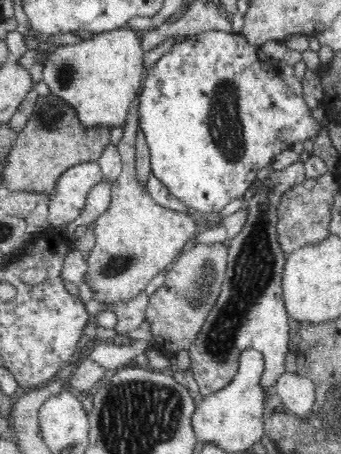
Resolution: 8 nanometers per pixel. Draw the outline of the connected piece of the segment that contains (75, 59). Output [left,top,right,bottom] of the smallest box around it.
[43,27,146,130]

